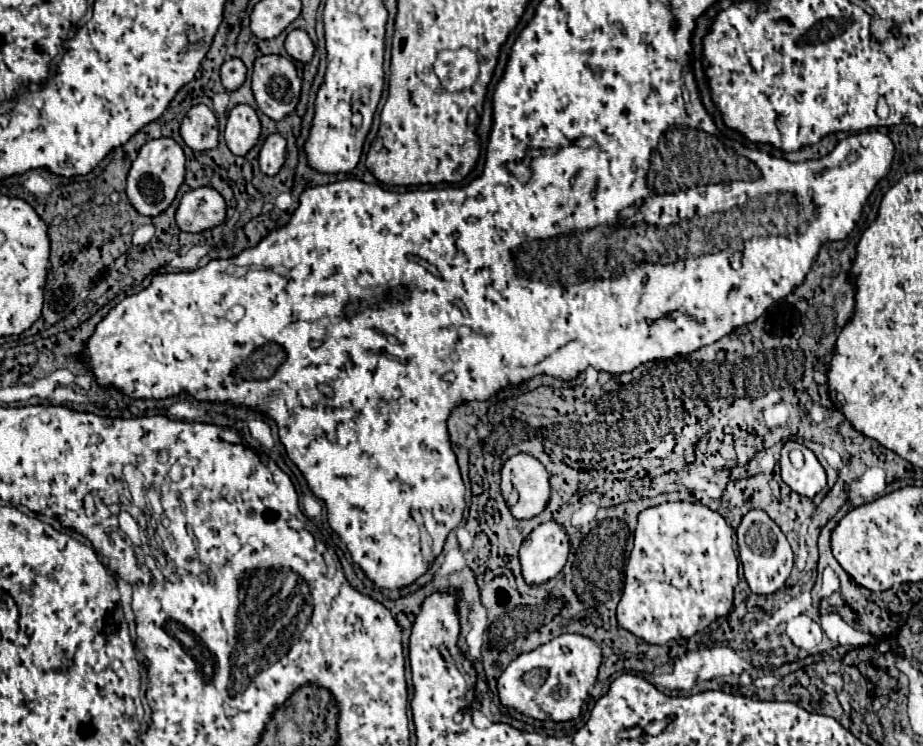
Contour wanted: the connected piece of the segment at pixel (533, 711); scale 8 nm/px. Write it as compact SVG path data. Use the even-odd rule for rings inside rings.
M574 633L560 635L558 639L552 639L546 645L542 645L542 647L530 651L530 653L518 655L504 669L504 673L498 679L500 703L504 707L508 707L508 709L516 709L516 711L520 711L520 713L524 713L524 715L528 715L532 719L540 719L540 721L544 721L546 717L552 719L552 721L576 719L580 715L580 711L582 711L584 699L590 693L590 687L596 681L600 663L602 663L602 653L600 653L600 647L592 639L588 639L584 635L574 635Z

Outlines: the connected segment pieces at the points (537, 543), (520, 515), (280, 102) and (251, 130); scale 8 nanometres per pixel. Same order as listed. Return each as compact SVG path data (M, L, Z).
M542 523L520 547L520 569L528 585L542 585L556 577L568 557L568 535L554 523Z
M518 453L504 463L500 489L514 519L532 519L548 505L548 471L532 455Z
M260 55L252 69L252 93L264 115L274 121L290 115L300 99L300 77L290 59Z
M236 105L228 111L224 139L234 155L246 155L260 137L260 121L250 105Z

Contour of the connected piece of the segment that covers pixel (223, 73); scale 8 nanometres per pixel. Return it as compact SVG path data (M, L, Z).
M226 57L226 63L220 67L220 81L228 91L238 89L244 83L246 77L246 67L240 59L236 57Z

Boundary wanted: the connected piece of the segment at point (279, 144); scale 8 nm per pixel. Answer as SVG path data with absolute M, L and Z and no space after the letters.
M278 133L268 135L262 141L262 147L258 153L260 171L266 175L276 175L280 171L280 167L284 165L284 153L286 153L286 139Z

